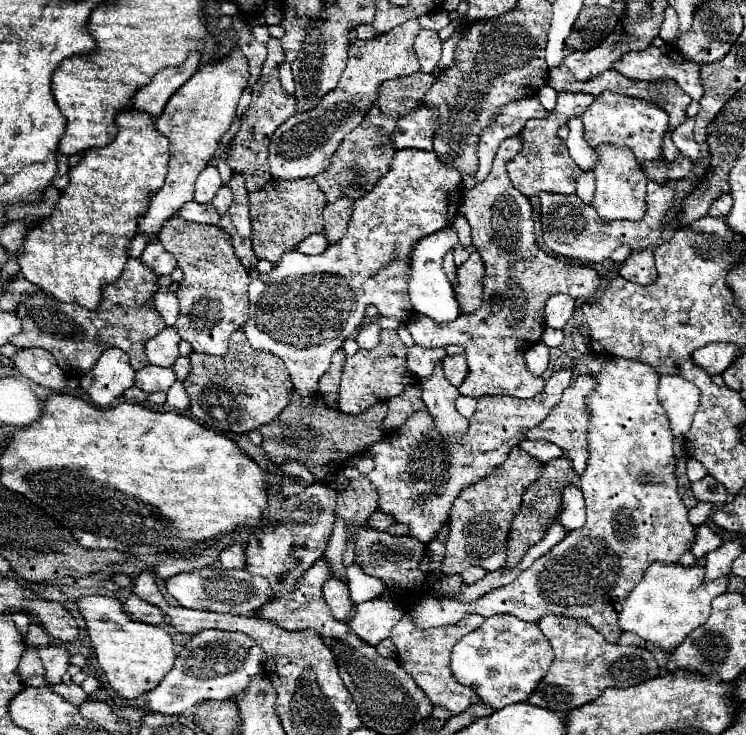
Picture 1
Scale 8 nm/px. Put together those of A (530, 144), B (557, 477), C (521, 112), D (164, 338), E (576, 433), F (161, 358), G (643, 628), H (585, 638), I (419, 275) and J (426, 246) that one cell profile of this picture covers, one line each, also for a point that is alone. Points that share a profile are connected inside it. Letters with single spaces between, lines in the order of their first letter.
A
B
C
D F
E
G
H
I J

